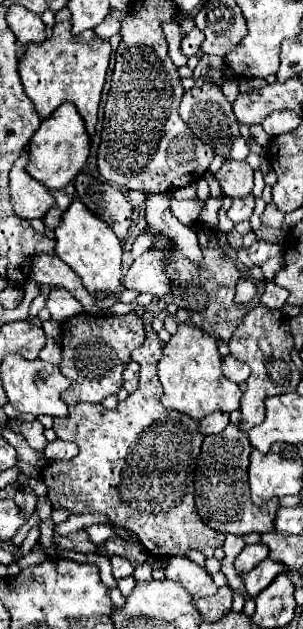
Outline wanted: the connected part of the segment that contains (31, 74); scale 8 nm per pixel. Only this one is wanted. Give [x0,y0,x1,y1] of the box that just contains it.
[18,22,110,136]

